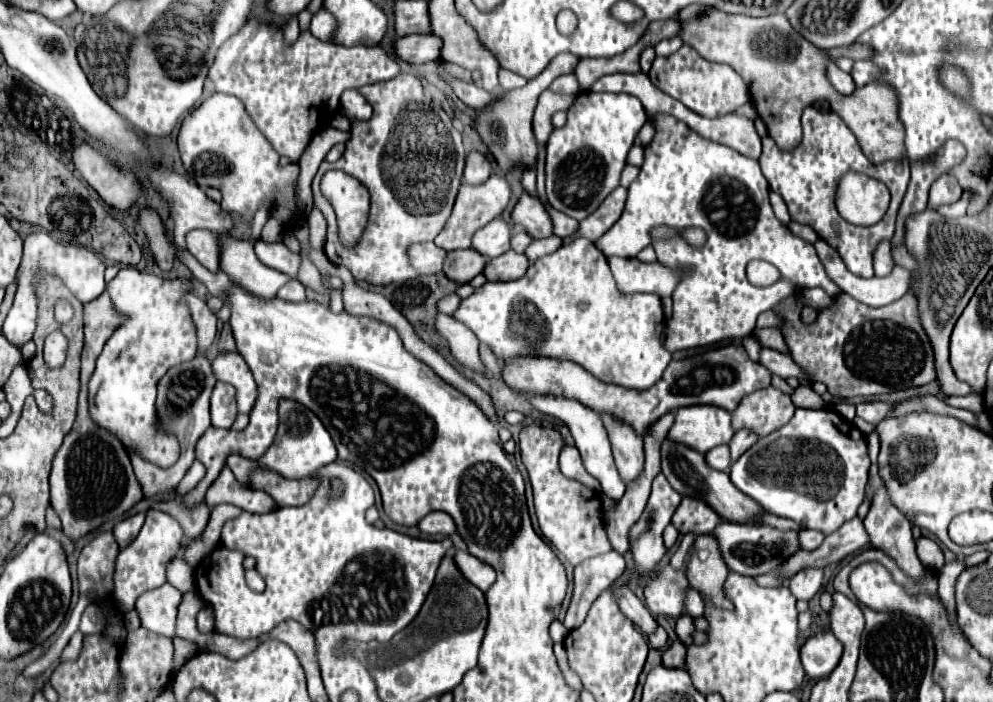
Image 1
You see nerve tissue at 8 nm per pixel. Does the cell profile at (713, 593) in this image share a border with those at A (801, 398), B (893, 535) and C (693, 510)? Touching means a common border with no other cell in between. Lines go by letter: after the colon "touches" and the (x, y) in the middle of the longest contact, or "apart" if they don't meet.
A: apart
B: apart
C: touches (704, 533)

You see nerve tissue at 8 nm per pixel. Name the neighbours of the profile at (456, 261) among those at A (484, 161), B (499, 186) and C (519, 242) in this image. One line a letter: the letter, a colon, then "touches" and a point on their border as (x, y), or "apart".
A: apart
B: touches (459, 248)
C: apart

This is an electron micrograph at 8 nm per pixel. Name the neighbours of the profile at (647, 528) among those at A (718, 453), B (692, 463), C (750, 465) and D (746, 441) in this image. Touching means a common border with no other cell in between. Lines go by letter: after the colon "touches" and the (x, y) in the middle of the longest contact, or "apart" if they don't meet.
A: apart
B: touches (671, 484)
C: apart
D: apart

